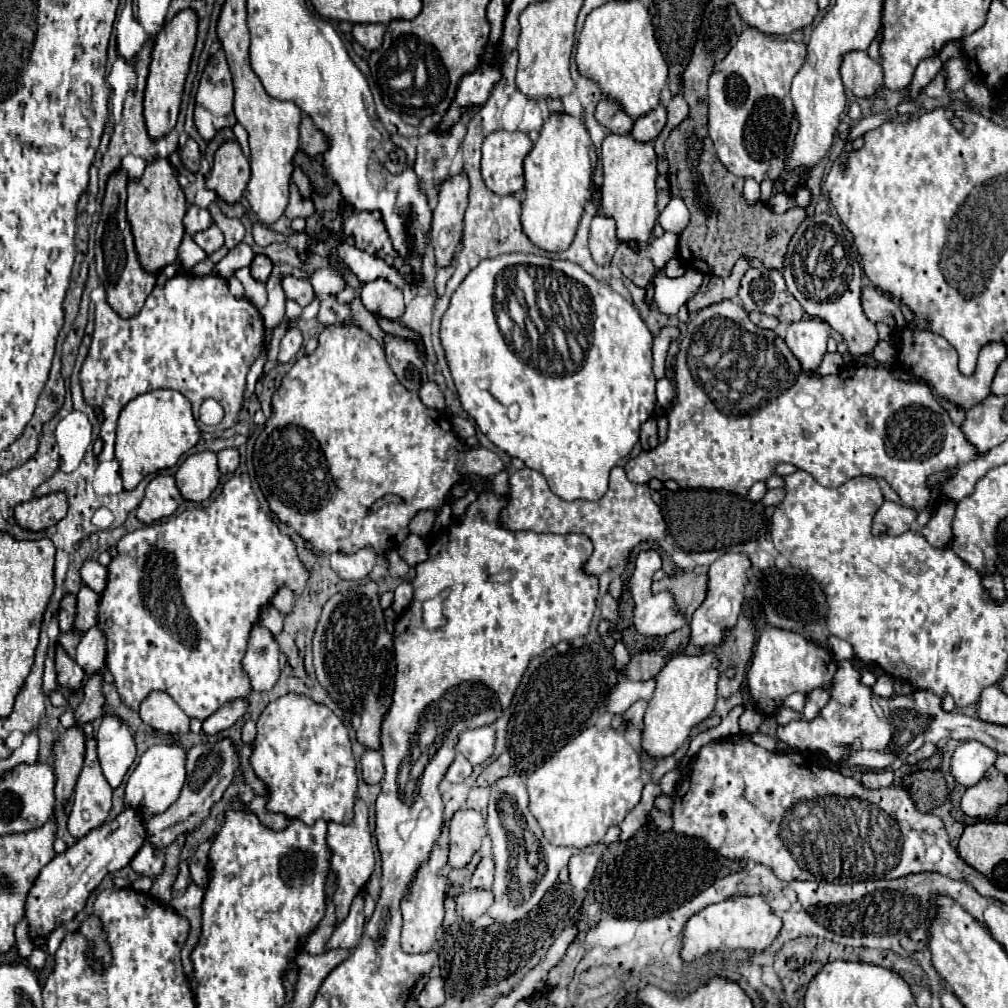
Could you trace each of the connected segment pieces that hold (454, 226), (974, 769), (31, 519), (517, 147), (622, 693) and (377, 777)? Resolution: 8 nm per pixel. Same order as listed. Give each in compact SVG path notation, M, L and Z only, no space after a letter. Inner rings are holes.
M465 172L441 182L437 206L433 210L431 246L435 248L437 266L447 266L453 260L463 234L463 216L467 208L469 180Z
M977 740L959 744L951 756L951 774L955 778L955 784L961 784L965 788L975 786L983 772L995 764L995 756L995 750L979 744Z
M51 492L41 498L31 498L15 506L15 520L21 528L41 530L57 524L67 514L67 496Z
M491 132L483 140L481 174L495 194L515 194L523 190L523 160L533 142L525 132Z
M623 678L617 688L613 688L611 696L609 696L609 714L621 714L625 712L633 702L637 700L651 700L655 692L655 680L647 680L647 682L633 682L629 678Z
M367 748L361 758L361 770L363 770L365 782L369 782L369 784L381 782L383 780L383 754L381 754L381 750Z

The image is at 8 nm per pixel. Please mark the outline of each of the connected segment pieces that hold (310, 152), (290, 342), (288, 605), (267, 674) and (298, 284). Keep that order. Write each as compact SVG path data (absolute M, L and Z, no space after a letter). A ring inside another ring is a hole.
M305 114L301 116L301 124L299 124L299 148L307 156L317 156L327 150L327 140L323 140L323 132L319 132L313 126L313 120Z
M293 324L293 326L287 328L287 332L285 332L283 340L281 340L281 346L279 346L279 362L283 364L283 362L293 360L297 356L297 352L301 350L301 346L303 346L303 334Z
M283 588L283 592L279 592L279 596L275 596L275 604L273 606L281 614L289 614L293 610L293 604L295 604L295 594L289 588Z
M267 628L251 630L243 668L251 678L251 688L257 692L269 692L279 680L279 646Z
M283 276L281 286L287 298L295 300L299 306L307 306L311 302L311 284L307 284L305 280L299 280L295 276Z

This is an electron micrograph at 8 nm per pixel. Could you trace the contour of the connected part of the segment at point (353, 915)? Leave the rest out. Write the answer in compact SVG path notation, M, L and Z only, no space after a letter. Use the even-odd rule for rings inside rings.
M361 894L355 896L349 916L343 920L343 924L339 924L333 932L333 936L327 942L327 950L335 950L335 948L343 948L343 950L355 950L355 946L361 940L363 934L363 898Z

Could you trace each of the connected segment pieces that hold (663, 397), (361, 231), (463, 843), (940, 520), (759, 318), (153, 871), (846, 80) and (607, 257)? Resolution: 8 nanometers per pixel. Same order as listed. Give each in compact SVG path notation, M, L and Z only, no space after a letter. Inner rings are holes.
M659 380L657 382L657 402L661 406L669 406L671 404L671 398L673 398L673 386L669 380Z
M345 208L343 212L343 230L355 238L355 246L359 250L369 252L371 256L383 258L387 264L395 266L403 274L403 262L395 256L391 248L391 240L387 240L387 230L383 228L383 220L379 220L379 212L351 212Z
M459 810L453 814L449 822L449 866L463 868L471 862L473 854L481 848L481 840L485 836L485 820L475 810Z
M945 500L937 506L935 514L931 516L929 524L921 530L927 542L935 548L947 548L951 544L951 520L955 514L955 502Z
M751 312L749 318L751 318L751 322L757 324L759 328L769 328L769 330L775 330L775 328L781 324L779 318L775 318L775 316L765 316L765 314L759 314L759 312Z
M143 844L143 848L137 852L137 856L131 860L131 868L141 876L159 876L163 870L163 850Z
M853 50L843 56L841 80L847 90L859 98L869 98L883 86L883 70L867 52Z
M597 214L591 222L591 232L589 232L589 248L591 256L597 264L605 266L611 262L613 252L617 248L617 232L615 232L615 220L605 214Z

